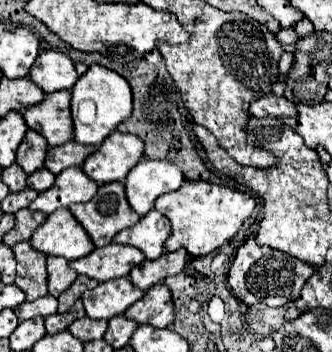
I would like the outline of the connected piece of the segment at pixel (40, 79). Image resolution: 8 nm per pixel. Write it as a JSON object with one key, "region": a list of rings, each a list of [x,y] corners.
{"region":[[[45,50],[37,56],[37,64],[29,70],[29,78],[45,92],[57,90],[71,90],[79,78],[71,58],[57,50]]]}

